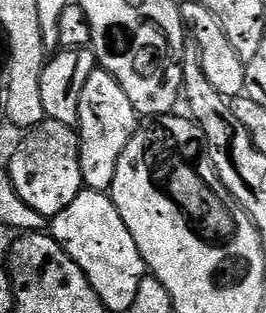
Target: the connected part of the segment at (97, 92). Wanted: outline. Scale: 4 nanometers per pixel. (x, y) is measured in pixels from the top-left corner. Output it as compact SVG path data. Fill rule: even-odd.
M97 69L90 73L89 79L86 80L86 89L82 89L78 124L80 178L87 190L111 192L118 161L126 145L130 145L130 141L135 137L141 123L141 116L136 114L134 105L130 105L130 97L126 97L122 85L114 81L109 71Z

